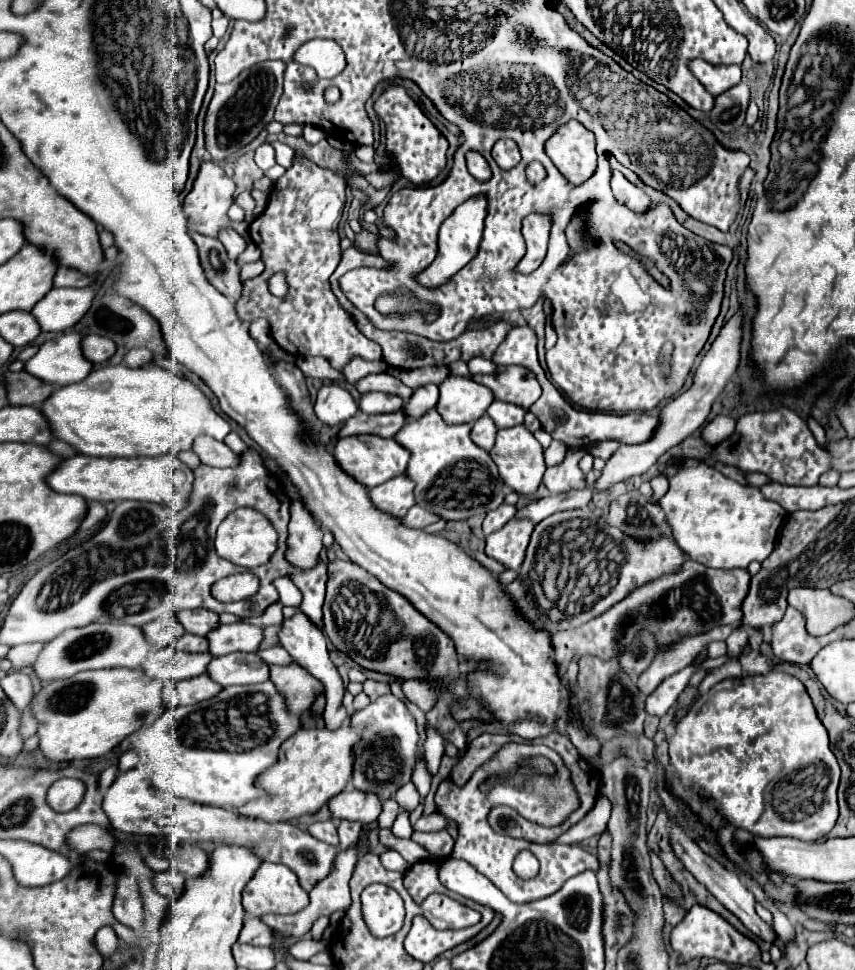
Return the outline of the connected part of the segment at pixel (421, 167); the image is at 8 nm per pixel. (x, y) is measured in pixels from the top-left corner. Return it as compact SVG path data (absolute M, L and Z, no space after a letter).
M390 86L376 100L376 112L386 122L386 152L394 158L402 174L412 184L432 182L446 166L448 140L436 130L436 126L422 114L416 102L406 94L402 86Z

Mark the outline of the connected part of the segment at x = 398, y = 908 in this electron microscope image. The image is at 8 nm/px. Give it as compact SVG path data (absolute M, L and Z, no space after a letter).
M370 884L362 892L362 918L374 936L390 936L402 928L404 902L398 892L392 892L392 888Z

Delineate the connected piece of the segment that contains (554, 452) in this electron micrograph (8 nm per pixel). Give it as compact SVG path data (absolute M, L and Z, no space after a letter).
M552 440L552 444L550 444L550 446L548 446L548 450L544 452L544 456L546 456L546 464L548 464L548 466L554 466L554 464L562 462L562 458L564 458L566 450L568 450L568 446L566 446L564 442Z

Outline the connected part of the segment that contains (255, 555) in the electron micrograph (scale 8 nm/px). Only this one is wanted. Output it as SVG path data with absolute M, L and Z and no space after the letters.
M250 508L236 510L218 528L218 536L216 536L218 556L222 556L224 560L230 560L238 566L244 566L244 568L262 566L272 558L276 548L278 548L278 532L270 524L270 520L262 514L258 514L256 510L250 510Z

